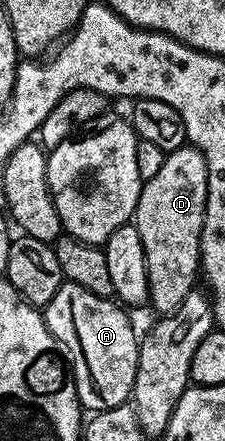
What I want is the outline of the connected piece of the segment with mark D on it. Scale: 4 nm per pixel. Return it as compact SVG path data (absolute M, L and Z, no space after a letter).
M189 144L169 151L156 176L145 179L138 203L134 209L133 226L140 232L140 240L144 244L144 260L148 264L148 288L150 289L149 305L155 306L159 315L170 314L184 296L196 288L194 281L200 278L200 240L201 229L204 228L205 202L208 196L208 168L205 158L197 146Z

